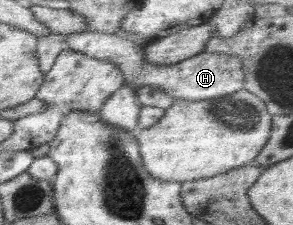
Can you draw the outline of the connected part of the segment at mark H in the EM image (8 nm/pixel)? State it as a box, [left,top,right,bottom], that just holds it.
[64,30,245,102]

